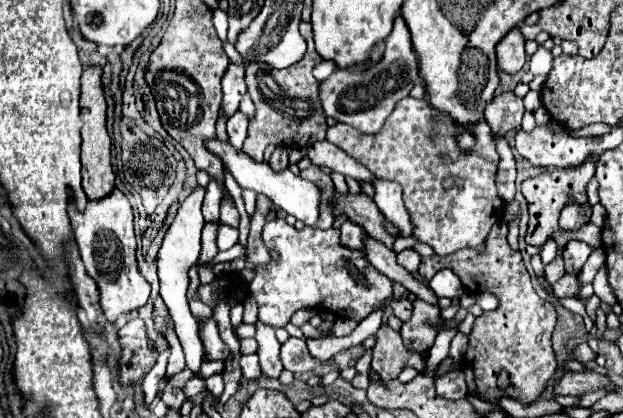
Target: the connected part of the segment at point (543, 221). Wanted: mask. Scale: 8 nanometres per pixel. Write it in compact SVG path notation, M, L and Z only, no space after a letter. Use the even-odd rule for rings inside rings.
M588 157L586 163L582 165L576 165L576 167L556 167L548 173L542 173L542 175L536 175L536 177L530 177L530 179L524 179L522 183L522 193L524 193L524 199L528 201L528 213L530 213L530 221L528 221L528 233L526 233L526 243L530 245L538 245L542 247L544 241L548 237L554 237L560 251L558 251L558 257L548 263L544 267L544 273L546 273L546 279L550 283L556 283L562 275L564 275L564 261L562 261L562 249L566 245L568 239L588 239L588 243L592 243L594 247L600 247L600 227L594 227L592 223L590 225L584 225L580 231L576 233L570 233L570 231L560 231L558 229L558 215L562 211L562 207L570 205L570 203L586 203L586 183L592 179L594 175L594 159Z

